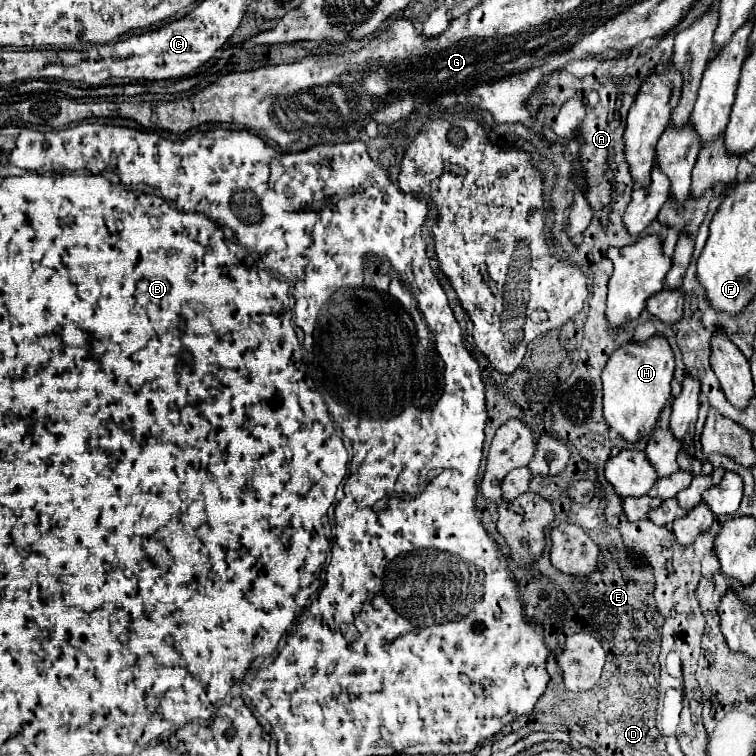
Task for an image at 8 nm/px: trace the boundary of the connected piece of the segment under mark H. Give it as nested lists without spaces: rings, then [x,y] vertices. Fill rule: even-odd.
[[[662,336],[648,338],[640,344],[624,344],[612,352],[604,372],[604,420],[610,430],[628,442],[652,434],[662,408],[670,402],[670,382],[674,376],[674,354]]]

